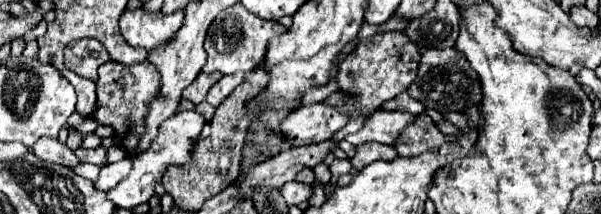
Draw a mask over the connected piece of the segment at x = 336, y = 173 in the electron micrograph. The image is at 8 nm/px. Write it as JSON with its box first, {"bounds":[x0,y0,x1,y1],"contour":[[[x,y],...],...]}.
{"bounds":[329,159,351,185],"contour":[[[335,159],[335,161],[329,166],[332,175],[329,183],[335,185],[338,178],[341,175],[349,173],[351,168],[350,159]]]}

